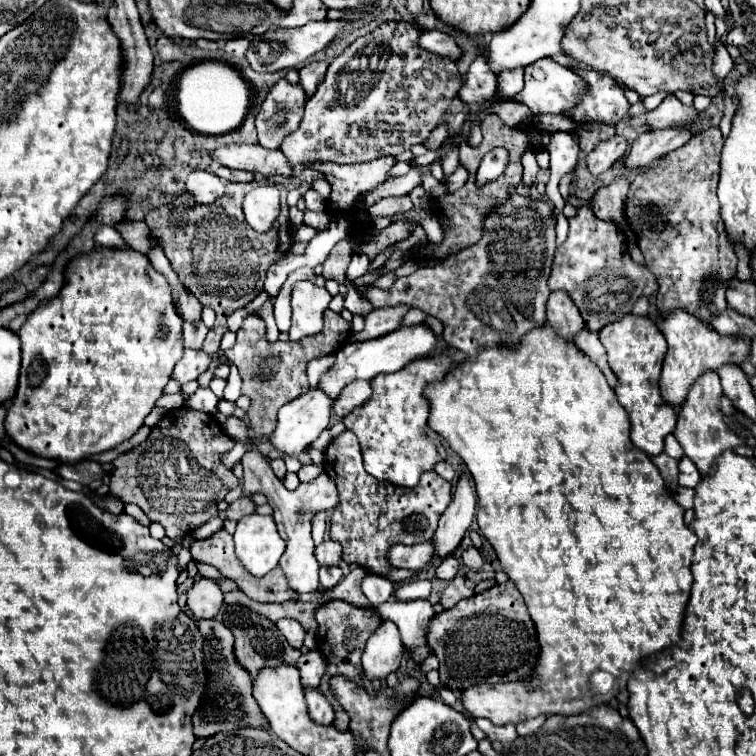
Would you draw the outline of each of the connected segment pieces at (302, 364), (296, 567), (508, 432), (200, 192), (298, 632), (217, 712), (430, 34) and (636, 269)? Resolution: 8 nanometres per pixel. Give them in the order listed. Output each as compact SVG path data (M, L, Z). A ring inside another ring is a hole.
M326 310L324 312L324 330L316 336L308 338L308 344L298 342L268 342L266 340L266 324L258 316L248 316L242 322L242 328L236 332L236 344L226 350L226 358L234 364L242 376L242 394L250 398L250 408L246 410L248 424L258 436L270 436L276 428L276 414L278 410L294 400L296 396L308 390L306 378L306 364L312 358L324 356L328 352L336 352L348 338L350 322L346 322L340 314ZM272 370L272 376L264 376Z
M250 444L250 452L244 454L242 458L244 466L244 484L242 484L242 496L254 496L254 494L264 494L268 498L268 504L274 508L274 520L278 524L280 536L286 540L286 552L280 558L280 568L288 580L288 586L302 594L302 592L316 592L320 590L318 582L318 568L320 564L314 558L314 540L312 540L312 516L318 510L330 510L338 504L338 490L336 484L326 476L320 474L308 484L300 484L294 492L286 490L284 484L274 476L268 460L264 458L256 444Z
M532 328L524 340L520 340L520 348L484 348L478 356L466 358L462 364L454 366L444 380L428 384L424 388L424 394L428 396L430 404L430 416L428 426L440 434L450 448L462 458L468 472L472 474L476 496L478 496L478 512L476 520L480 526L480 532L486 536L486 540L492 544L504 572L508 578L516 584L516 588L522 592L524 602L528 606L528 612L536 624L538 640L540 640L540 660L538 660L538 674L532 688L526 688L522 682L510 682L510 684L474 684L472 688L462 690L460 698L466 708L466 712L472 718L488 718L494 724L518 724L520 720L528 720L530 716L538 714L582 714L598 704L608 704L618 694L620 688L626 686L628 678L632 676L634 668L640 664L642 658L660 652L668 646L676 646L680 642L680 628L684 620L686 602L690 598L692 588L692 572L690 562L696 546L696 534L684 524L684 510L676 504L676 500L666 492L664 480L658 472L658 468L652 464L652 460L640 452L632 440L630 440L630 420L620 402L616 400L614 390L608 386L604 374L576 344L568 344L568 340L560 340L552 328Z
M196 170L186 180L186 192L192 194L196 204L212 204L222 196L226 184L210 170Z
M278 620L276 626L280 628L280 632L288 640L288 644L292 644L292 648L302 648L304 628L296 620Z
M200 620L198 630L204 638L204 668L206 668L206 696L194 712L192 732L196 738L210 738L214 734L230 734L242 728L268 728L268 720L264 720L260 706L252 696L252 680L240 664L236 664L234 656L234 636L220 620Z
M426 30L420 36L420 44L422 44L422 48L428 48L434 54L440 54L440 56L446 56L446 58L452 58L452 60L462 58L462 48L446 32Z
M580 206L576 216L568 222L570 232L566 242L556 250L548 286L550 290L566 290L578 306L586 326L592 332L600 332L606 324L626 316L638 298L656 292L658 284L648 268L632 260L628 250L624 256L624 234L618 224L596 218L586 206Z

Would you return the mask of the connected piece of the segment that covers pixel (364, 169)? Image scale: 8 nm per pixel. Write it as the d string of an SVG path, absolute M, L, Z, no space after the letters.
M384 156L372 162L364 164L306 164L306 168L312 168L320 172L332 186L330 194L330 210L338 212L352 212L354 200L388 180L388 170L394 166L392 156Z

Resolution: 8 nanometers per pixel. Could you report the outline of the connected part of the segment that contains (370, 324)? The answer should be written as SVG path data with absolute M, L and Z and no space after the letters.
M404 304L396 306L396 308L382 308L382 310L372 310L366 314L366 326L362 332L354 332L350 336L350 340L356 342L364 342L364 340L372 340L372 338L380 338L388 332L394 332L400 326L402 316L408 312L408 308L404 308Z

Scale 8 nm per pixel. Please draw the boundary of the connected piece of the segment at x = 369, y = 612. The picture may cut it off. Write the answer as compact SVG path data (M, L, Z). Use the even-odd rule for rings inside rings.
M332 600L328 604L324 604L318 612L316 612L316 620L318 620L318 634L316 634L316 640L318 640L318 650L324 654L326 658L326 674L322 676L318 690L324 694L330 704L332 704L335 717L334 724L340 731L348 729L349 716L348 713L338 704L338 700L334 698L329 689L330 676L334 674L342 674L342 676L348 676L352 680L356 680L360 686L362 686L362 680L360 680L360 656L364 652L364 646L366 646L366 640L370 638L370 634L378 628L380 624L380 616L372 610L372 608L356 608L348 602L342 602L342 600Z

